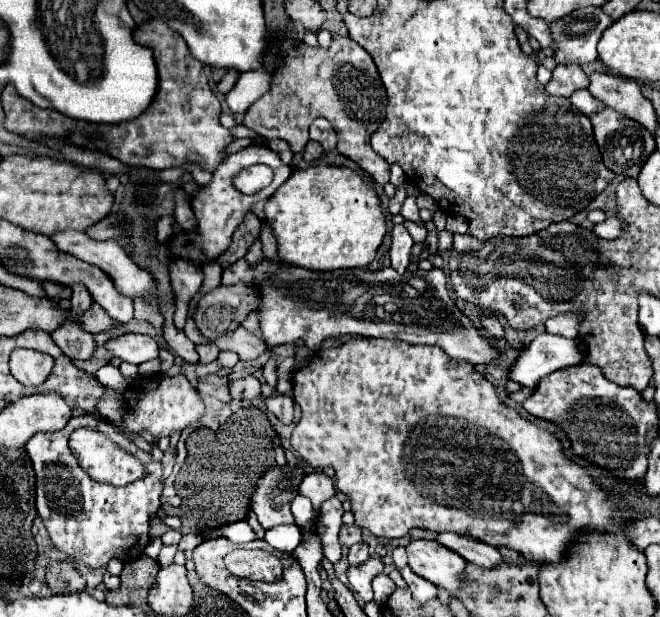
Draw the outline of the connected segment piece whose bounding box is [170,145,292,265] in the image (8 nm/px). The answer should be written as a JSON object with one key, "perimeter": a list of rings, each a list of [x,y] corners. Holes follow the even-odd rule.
{"perimeter":[[[250,145],[250,147],[244,147],[240,149],[238,153],[230,155],[214,173],[212,173],[212,181],[208,185],[202,187],[202,191],[192,199],[192,211],[198,219],[198,225],[194,231],[190,233],[184,233],[184,235],[174,235],[174,239],[170,241],[172,243],[172,253],[174,257],[184,257],[188,261],[194,261],[198,265],[210,261],[210,259],[216,259],[220,253],[226,251],[228,243],[230,243],[230,237],[234,233],[234,229],[242,223],[242,217],[246,211],[250,211],[252,203],[254,201],[260,201],[260,199],[268,199],[288,177],[290,177],[292,169],[282,163],[282,159],[278,157],[278,153],[274,153],[272,149],[268,149],[266,145]],[[256,163],[266,163],[272,167],[274,171],[274,181],[264,187],[262,191],[254,193],[254,195],[244,195],[242,191],[238,191],[234,187],[234,177],[246,169],[246,167],[252,167]]]}

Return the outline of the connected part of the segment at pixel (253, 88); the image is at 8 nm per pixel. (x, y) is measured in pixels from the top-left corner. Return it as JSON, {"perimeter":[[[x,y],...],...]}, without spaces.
{"perimeter":[[[266,67],[242,73],[234,89],[226,95],[226,103],[232,109],[232,113],[244,113],[256,101],[256,97],[268,93],[270,83],[272,83],[272,71],[268,71]]]}

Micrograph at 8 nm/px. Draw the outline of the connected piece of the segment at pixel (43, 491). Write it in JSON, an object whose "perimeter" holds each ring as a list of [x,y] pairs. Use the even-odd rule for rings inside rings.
{"perimeter":[[[78,415],[72,417],[70,423],[56,433],[36,433],[28,441],[26,453],[36,473],[36,509],[58,551],[66,553],[88,569],[106,567],[112,559],[130,561],[144,553],[146,545],[150,543],[148,523],[150,517],[160,509],[162,493],[162,465],[154,463],[148,451],[138,449],[110,423],[98,421],[98,417],[92,415]],[[79,427],[93,427],[104,433],[108,439],[116,439],[119,447],[130,451],[140,463],[144,463],[146,475],[140,481],[134,481],[124,487],[112,487],[92,481],[80,469],[78,461],[68,449],[68,437]]]}

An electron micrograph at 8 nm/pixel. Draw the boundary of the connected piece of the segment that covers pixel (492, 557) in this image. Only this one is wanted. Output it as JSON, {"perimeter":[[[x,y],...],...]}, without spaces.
{"perimeter":[[[440,533],[436,537],[436,541],[446,545],[448,549],[456,551],[458,555],[462,555],[466,561],[480,565],[484,569],[494,569],[502,563],[502,555],[496,547],[486,545],[482,541],[476,541],[476,539],[466,539],[466,537],[456,535],[456,533]]]}

